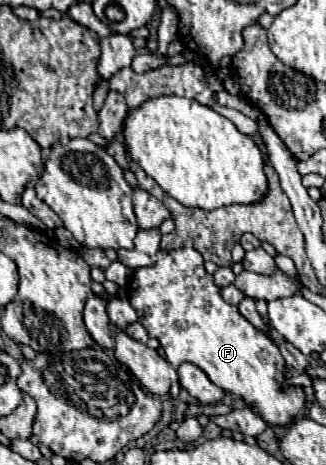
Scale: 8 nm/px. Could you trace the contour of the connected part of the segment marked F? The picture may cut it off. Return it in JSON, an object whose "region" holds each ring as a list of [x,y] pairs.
{"region":[[[169,249],[159,251],[157,261],[151,267],[141,267],[133,273],[133,279],[127,289],[129,303],[139,315],[139,323],[147,329],[149,337],[155,337],[163,351],[165,359],[179,367],[181,363],[193,363],[207,373],[207,377],[219,385],[221,389],[245,399],[251,403],[251,409],[263,417],[265,423],[271,425],[289,425],[305,407],[305,391],[301,387],[285,389],[281,383],[285,375],[285,361],[277,349],[277,345],[259,329],[255,329],[235,305],[229,305],[221,299],[221,289],[213,283],[213,275],[209,275],[203,267],[203,257],[197,249]]]}

